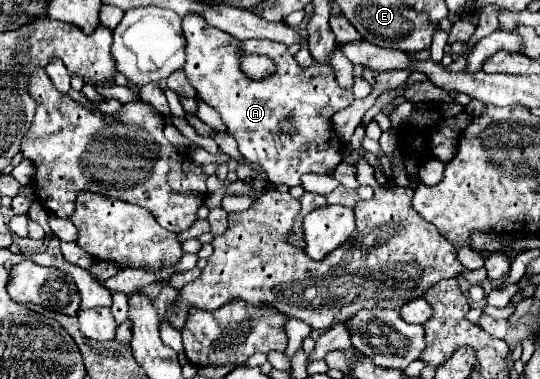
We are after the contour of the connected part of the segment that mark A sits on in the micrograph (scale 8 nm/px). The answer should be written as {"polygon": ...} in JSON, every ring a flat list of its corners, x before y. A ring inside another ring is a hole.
{"polygon":[[185,16,183,32,187,38,187,64,183,68,187,80,221,114,227,132,237,140,239,152,247,162,259,164,273,184,287,184,289,188,301,186,301,176,307,172,333,174,345,156,345,144,341,138,333,140,335,130,331,118,355,100,351,88,337,84,333,66,313,62,309,68,301,68,285,44,271,40,239,42,227,32,205,24,201,16],[239,46,245,52,273,58,277,72,263,82,247,80,239,70]]}

